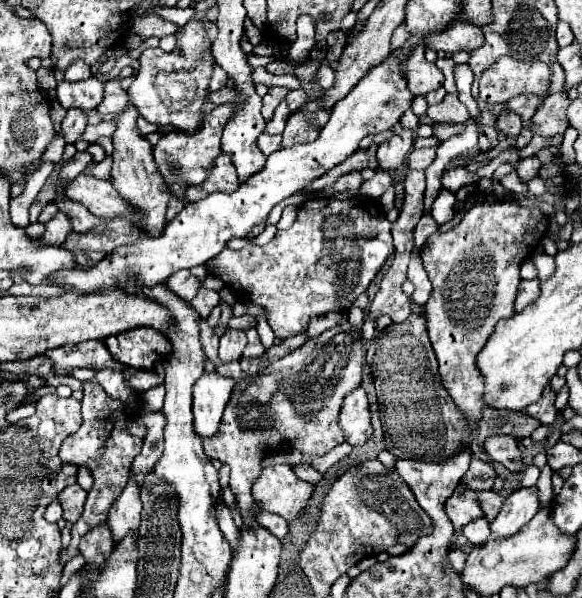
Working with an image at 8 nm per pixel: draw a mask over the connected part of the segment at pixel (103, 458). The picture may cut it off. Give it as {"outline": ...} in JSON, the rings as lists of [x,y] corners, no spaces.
{"outline":[[[84,383],[84,399],[82,399],[82,419],[84,419],[84,423],[82,423],[78,433],[74,433],[72,437],[68,437],[62,443],[58,455],[64,463],[78,465],[78,467],[88,467],[92,471],[92,477],[94,477],[94,487],[88,491],[88,499],[86,499],[86,505],[84,505],[82,517],[72,527],[70,547],[60,553],[60,563],[62,565],[66,565],[78,553],[80,537],[84,533],[88,533],[92,527],[96,527],[100,521],[106,521],[110,505],[116,501],[116,497],[122,493],[122,489],[128,481],[132,461],[140,453],[140,445],[142,445],[140,437],[132,437],[126,431],[126,419],[130,415],[134,415],[134,413],[130,409],[126,409],[126,405],[122,401],[110,399],[100,389],[98,383]]]}

